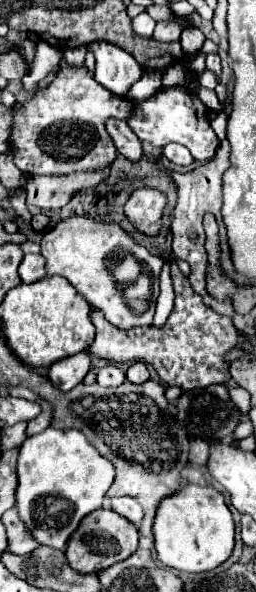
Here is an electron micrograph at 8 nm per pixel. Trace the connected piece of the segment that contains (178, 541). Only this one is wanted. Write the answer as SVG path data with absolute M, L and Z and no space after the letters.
M185 483L171 497L165 497L159 503L153 521L153 535L157 557L163 565L179 571L201 573L215 569L231 555L235 543L235 525L223 493L219 493L213 485L201 487L195 483Z

